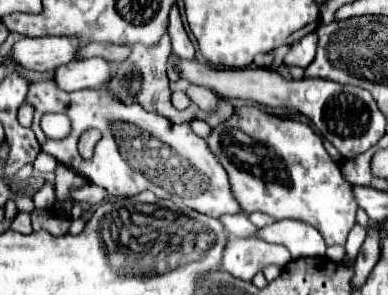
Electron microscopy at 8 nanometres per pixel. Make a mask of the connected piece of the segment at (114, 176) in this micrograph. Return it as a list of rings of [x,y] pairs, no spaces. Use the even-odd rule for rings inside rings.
[[[54,81],[32,83],[26,101],[30,105],[34,105],[34,109],[36,109],[32,129],[36,133],[40,149],[50,153],[52,157],[56,157],[62,165],[66,165],[66,167],[78,171],[80,175],[84,175],[90,183],[106,189],[108,195],[112,195],[112,197],[134,197],[134,195],[148,189],[158,199],[170,199],[170,201],[178,203],[180,207],[190,207],[190,209],[194,209],[198,213],[204,213],[204,215],[210,215],[210,217],[220,217],[220,215],[226,215],[226,213],[240,213],[242,211],[242,209],[238,209],[238,203],[234,203],[234,197],[230,195],[230,183],[228,183],[228,175],[226,175],[224,167],[218,163],[218,159],[214,159],[214,155],[206,147],[206,141],[202,137],[198,137],[196,133],[192,133],[188,123],[172,123],[170,119],[166,119],[158,113],[144,111],[138,105],[124,107],[124,103],[118,103],[118,99],[114,99],[114,95],[110,95],[108,91],[100,91],[100,89],[64,93],[64,91],[58,91],[54,87]],[[46,113],[64,113],[64,115],[70,117],[72,129],[70,129],[68,137],[64,137],[62,141],[50,141],[42,133],[40,119]],[[88,127],[100,129],[102,139],[96,143],[94,157],[92,159],[82,159],[76,145],[78,145],[80,133],[86,131]]]

